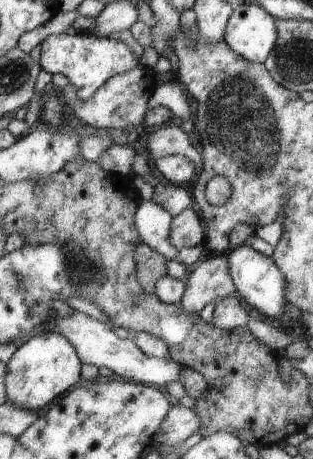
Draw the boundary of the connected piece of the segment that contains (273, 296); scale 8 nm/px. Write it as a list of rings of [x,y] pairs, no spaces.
[[[250,243],[231,247],[226,252],[226,259],[230,265],[230,276],[233,277],[234,287],[239,297],[251,305],[253,309],[269,317],[279,319],[285,312],[287,304],[287,290],[290,285],[287,277],[273,259],[251,249]]]

